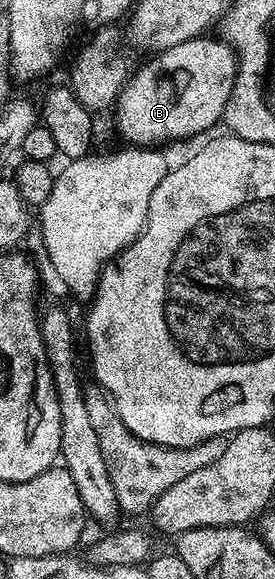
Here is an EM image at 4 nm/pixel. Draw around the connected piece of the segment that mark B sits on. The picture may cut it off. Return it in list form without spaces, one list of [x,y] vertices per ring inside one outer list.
[[[216,36],[191,38],[182,44],[174,44],[174,48],[153,53],[149,58],[152,59],[137,74],[135,71],[129,77],[116,99],[116,126],[125,138],[125,143],[133,147],[152,148],[160,144],[156,142],[176,142],[179,138],[204,134],[215,122],[219,123],[223,119],[236,79],[236,53],[227,42]]]

